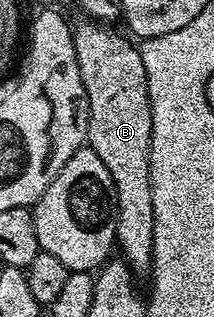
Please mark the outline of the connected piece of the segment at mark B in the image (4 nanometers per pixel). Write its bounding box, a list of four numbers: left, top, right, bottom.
[72,20,154,275]

